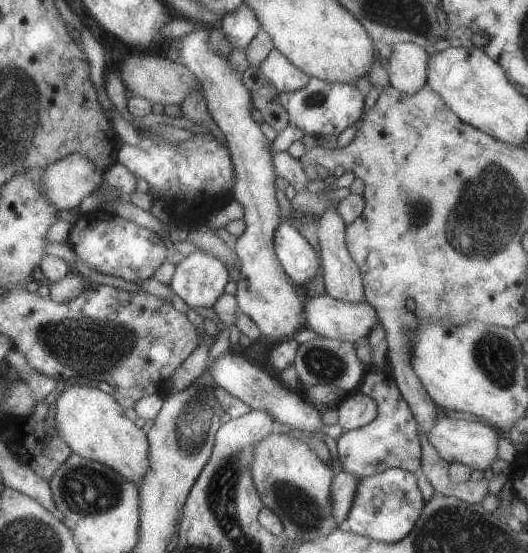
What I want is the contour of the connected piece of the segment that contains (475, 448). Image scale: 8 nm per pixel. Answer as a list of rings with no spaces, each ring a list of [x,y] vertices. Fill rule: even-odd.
[[[442,414],[430,429],[427,439],[437,450],[437,453],[447,463],[462,463],[469,466],[472,471],[485,471],[491,467],[497,456],[498,440],[503,436],[494,427],[484,423],[482,420],[470,422],[467,420],[456,420]]]

